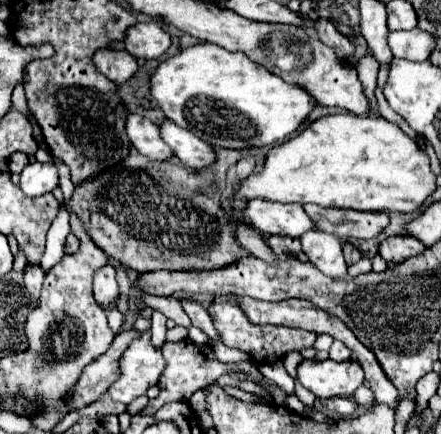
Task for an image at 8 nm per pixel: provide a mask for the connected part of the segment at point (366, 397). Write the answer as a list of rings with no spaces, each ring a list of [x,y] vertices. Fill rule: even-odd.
[[[361,386],[357,392],[355,392],[355,402],[361,406],[361,408],[369,408],[373,402],[375,402],[375,396],[373,392],[367,388],[367,386]]]

